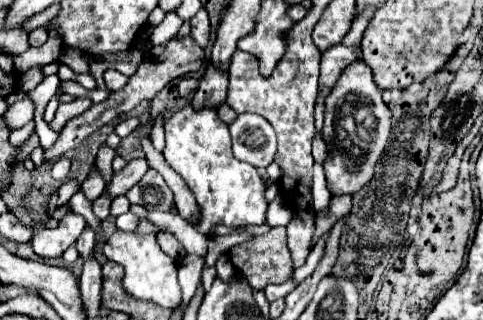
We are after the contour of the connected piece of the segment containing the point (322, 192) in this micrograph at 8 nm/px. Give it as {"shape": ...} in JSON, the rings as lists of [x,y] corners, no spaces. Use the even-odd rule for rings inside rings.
{"shape":[[[320,163],[314,165],[314,177],[312,177],[312,205],[316,211],[322,211],[328,207],[330,203],[330,191],[326,187],[326,179],[324,179],[324,169]]]}

